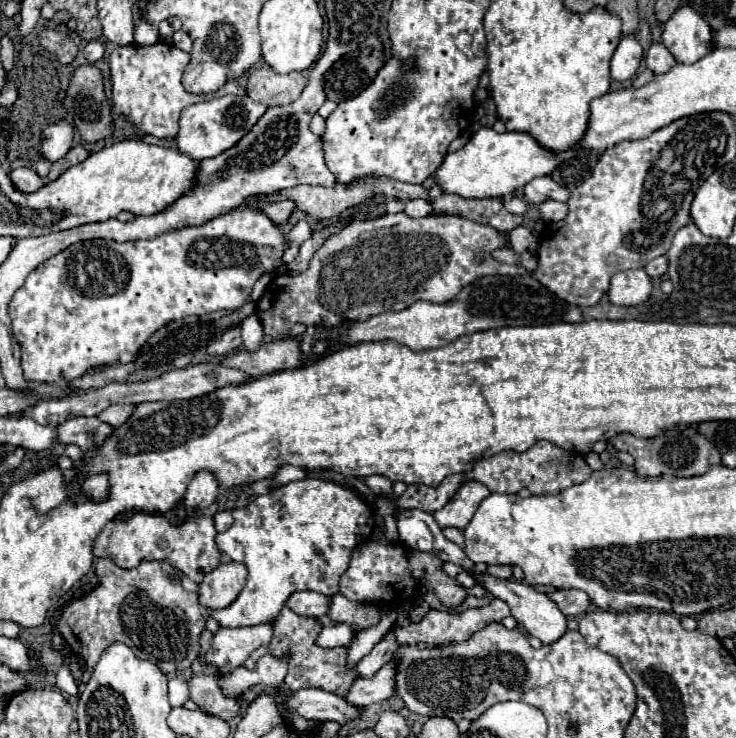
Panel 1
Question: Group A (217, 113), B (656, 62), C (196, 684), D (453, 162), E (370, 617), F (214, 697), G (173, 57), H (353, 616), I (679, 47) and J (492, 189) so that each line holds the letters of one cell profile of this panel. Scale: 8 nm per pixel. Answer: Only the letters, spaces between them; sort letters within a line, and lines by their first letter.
A
B
C F
D J
E H
G
I

